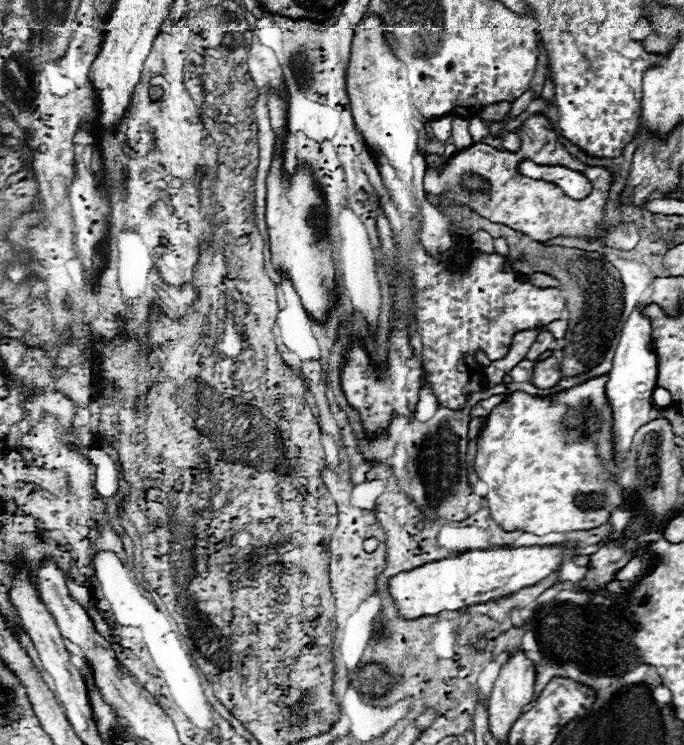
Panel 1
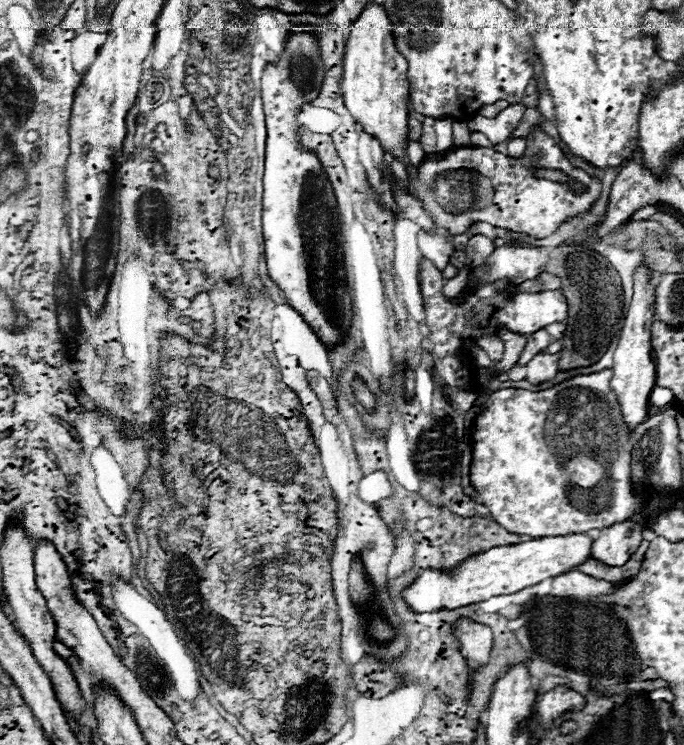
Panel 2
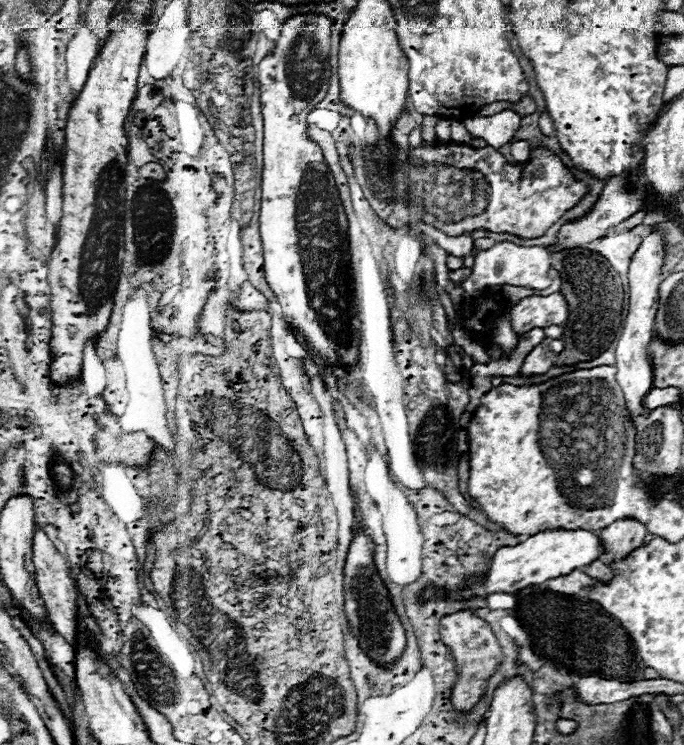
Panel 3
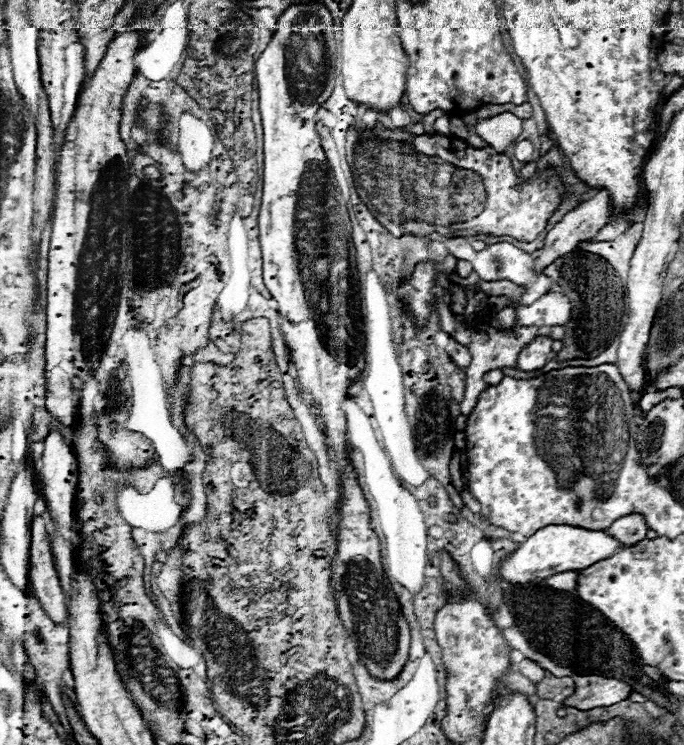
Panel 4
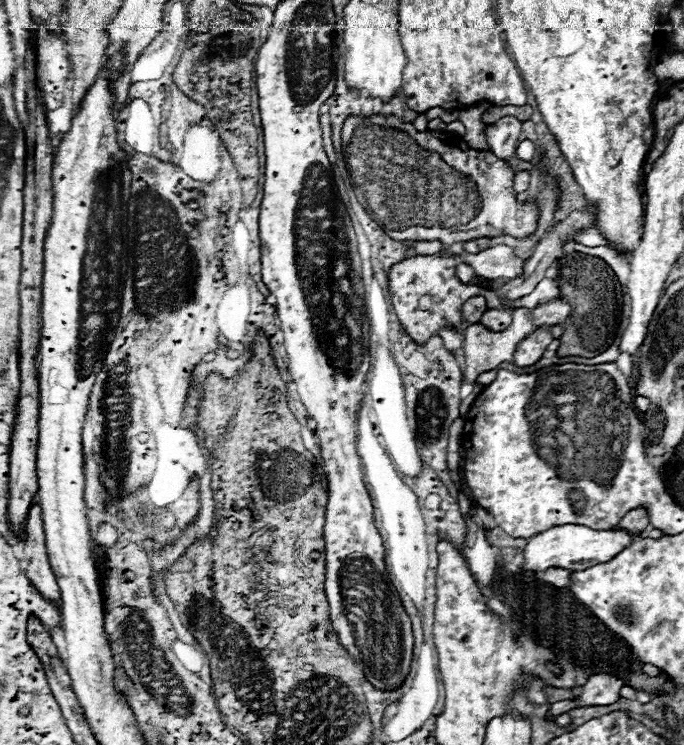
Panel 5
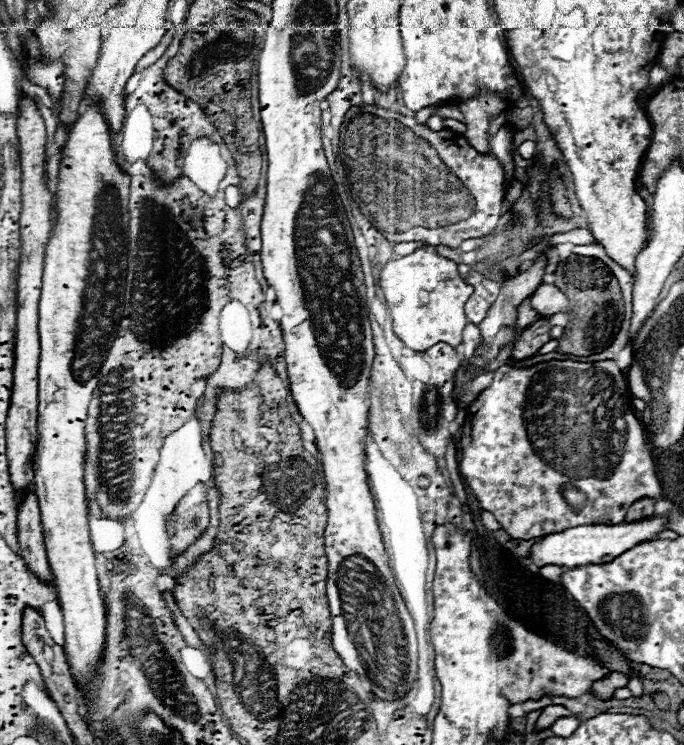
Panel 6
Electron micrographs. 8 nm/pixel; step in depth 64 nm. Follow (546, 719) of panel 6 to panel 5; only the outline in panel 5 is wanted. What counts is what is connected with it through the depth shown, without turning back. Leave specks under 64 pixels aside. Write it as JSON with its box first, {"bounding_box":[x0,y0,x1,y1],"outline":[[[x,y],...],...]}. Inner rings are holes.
{"bounding_box":[546,700,574,720],"outline":[[[564,700],[564,702],[556,702],[556,704],[550,706],[546,718],[552,720],[552,718],[556,718],[556,716],[560,716],[560,714],[566,714],[566,712],[572,710],[572,708],[574,708],[574,702],[568,702],[568,700]]]}

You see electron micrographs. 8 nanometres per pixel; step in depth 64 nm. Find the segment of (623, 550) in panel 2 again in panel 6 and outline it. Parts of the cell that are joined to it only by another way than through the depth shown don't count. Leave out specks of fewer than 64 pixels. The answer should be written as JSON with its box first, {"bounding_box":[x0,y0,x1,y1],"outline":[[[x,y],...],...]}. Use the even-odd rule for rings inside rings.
{"bounding_box":[626,498,654,520],"outline":[[[640,498],[628,508],[626,520],[642,520],[644,516],[652,516],[652,514],[654,514],[654,500],[652,498]]]}

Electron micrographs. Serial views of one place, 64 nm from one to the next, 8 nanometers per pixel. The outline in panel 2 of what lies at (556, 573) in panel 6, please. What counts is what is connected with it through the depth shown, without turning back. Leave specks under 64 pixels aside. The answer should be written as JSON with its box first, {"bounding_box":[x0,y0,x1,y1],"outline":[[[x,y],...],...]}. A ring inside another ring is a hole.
{"bounding_box":[551,570,614,596],"outline":[[[572,570],[568,574],[560,574],[552,578],[551,596],[596,596],[596,594],[608,594],[612,592],[614,584],[606,580],[596,580],[588,574],[582,574],[580,570]]]}

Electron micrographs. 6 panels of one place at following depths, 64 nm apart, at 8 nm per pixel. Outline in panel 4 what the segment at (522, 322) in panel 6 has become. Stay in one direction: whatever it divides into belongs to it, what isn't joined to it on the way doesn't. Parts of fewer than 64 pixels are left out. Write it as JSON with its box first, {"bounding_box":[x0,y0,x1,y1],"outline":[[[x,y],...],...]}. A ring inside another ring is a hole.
{"bounding_box":[460,322,538,416],"outline":[[[518,322],[512,326],[510,332],[496,332],[488,324],[478,324],[472,330],[472,334],[470,334],[470,346],[468,346],[468,354],[472,356],[472,362],[464,370],[464,374],[466,374],[466,396],[464,396],[462,404],[460,404],[460,412],[464,416],[468,416],[468,412],[472,412],[472,408],[476,406],[476,400],[478,400],[480,392],[484,388],[488,388],[488,384],[482,380],[482,374],[488,372],[488,370],[494,370],[494,368],[504,368],[504,366],[514,368],[516,360],[518,360],[518,354],[520,354],[520,348],[524,348],[524,344],[528,344],[536,336],[538,336],[538,328],[534,328],[534,326],[520,326]]]}

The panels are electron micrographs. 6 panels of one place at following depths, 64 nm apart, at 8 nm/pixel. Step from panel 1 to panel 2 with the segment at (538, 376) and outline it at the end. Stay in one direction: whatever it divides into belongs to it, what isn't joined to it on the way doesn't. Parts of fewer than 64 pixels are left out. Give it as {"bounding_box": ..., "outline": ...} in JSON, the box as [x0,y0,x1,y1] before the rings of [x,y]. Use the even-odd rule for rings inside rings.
{"bounding_box":[526,350,558,384],"outline":[[[540,350],[528,364],[526,364],[528,376],[526,380],[532,384],[540,384],[546,380],[552,380],[558,372],[558,354],[548,354],[546,350]]]}

